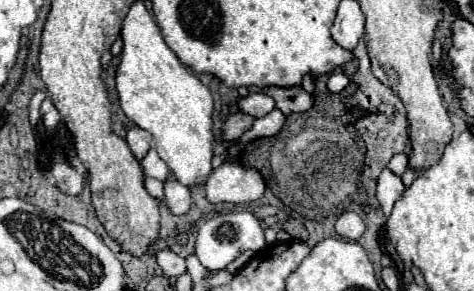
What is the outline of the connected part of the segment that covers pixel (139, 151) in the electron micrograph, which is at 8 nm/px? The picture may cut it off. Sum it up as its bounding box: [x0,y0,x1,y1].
[126,127,152,161]

